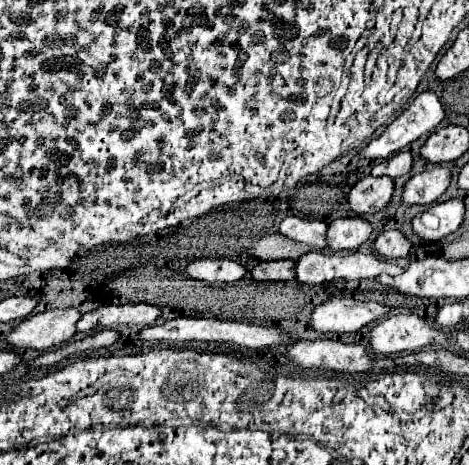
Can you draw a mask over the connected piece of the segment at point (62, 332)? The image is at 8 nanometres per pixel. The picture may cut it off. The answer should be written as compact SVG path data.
M75 308L45 310L21 320L5 342L15 350L49 350L67 342L75 334L75 324L81 312Z

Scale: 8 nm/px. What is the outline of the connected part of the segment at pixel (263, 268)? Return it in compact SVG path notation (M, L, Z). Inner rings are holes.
M293 260L259 262L251 270L251 278L257 280L257 282L265 282L265 280L293 280L295 278L295 262Z

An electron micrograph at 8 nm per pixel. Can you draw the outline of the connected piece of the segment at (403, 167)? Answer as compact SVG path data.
M397 152L391 158L375 164L371 174L373 176L391 176L391 178L397 178L397 176L407 174L411 170L411 164L413 164L413 158L411 158L409 152Z

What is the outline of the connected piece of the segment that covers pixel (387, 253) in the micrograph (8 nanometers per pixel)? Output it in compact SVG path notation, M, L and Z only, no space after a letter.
M399 230L381 232L373 242L373 250L385 258L405 258L409 254L409 248L411 242Z

